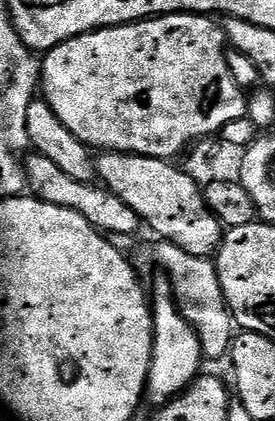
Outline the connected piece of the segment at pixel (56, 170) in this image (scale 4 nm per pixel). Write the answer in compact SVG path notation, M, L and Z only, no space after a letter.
M35 151L27 154L25 165L31 192L40 200L66 207L70 211L78 211L78 215L85 217L95 229L108 235L117 233L120 237L132 237L142 229L142 222L134 207L130 207L130 203L122 203L122 199L103 184L74 179L66 175L66 171L62 171L62 167L54 163L54 159Z

